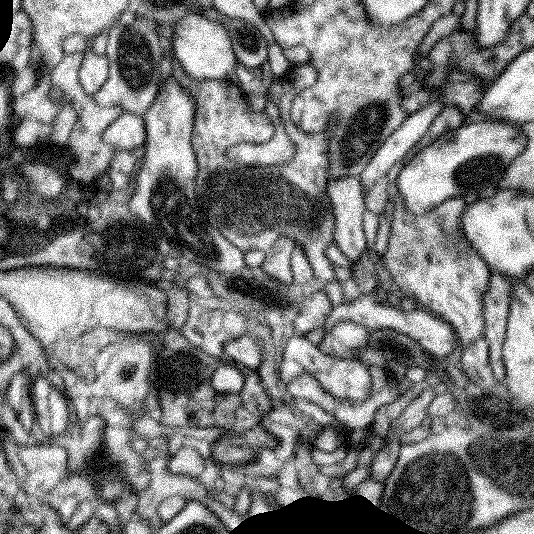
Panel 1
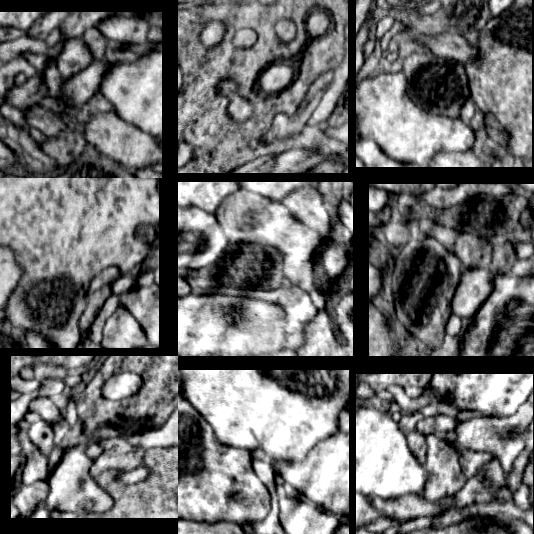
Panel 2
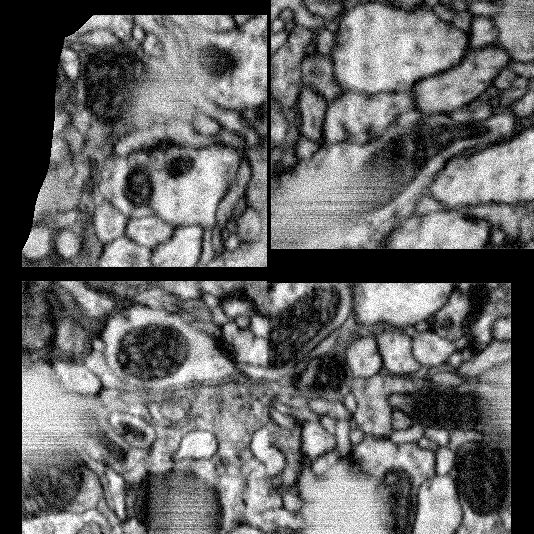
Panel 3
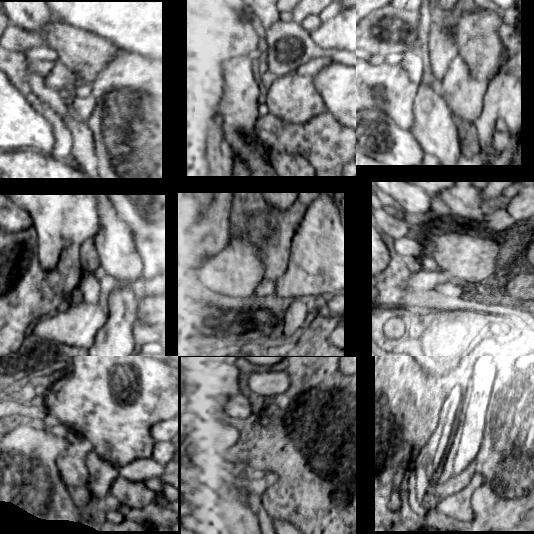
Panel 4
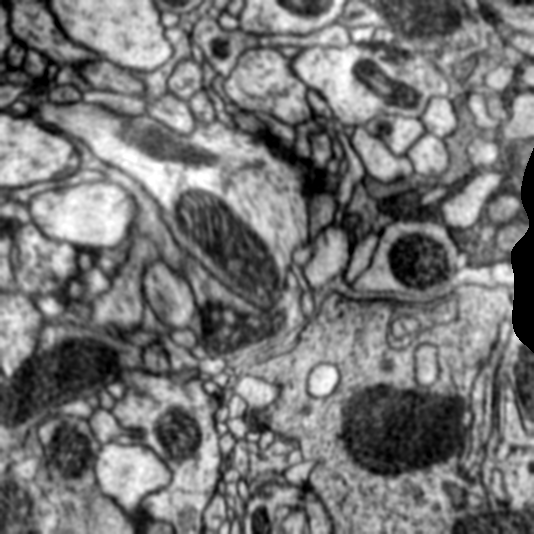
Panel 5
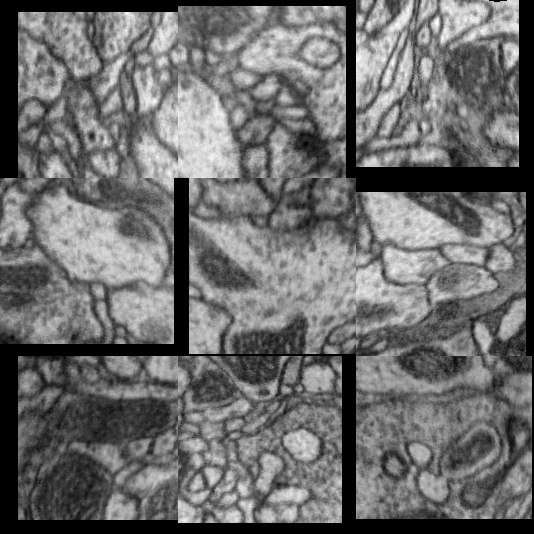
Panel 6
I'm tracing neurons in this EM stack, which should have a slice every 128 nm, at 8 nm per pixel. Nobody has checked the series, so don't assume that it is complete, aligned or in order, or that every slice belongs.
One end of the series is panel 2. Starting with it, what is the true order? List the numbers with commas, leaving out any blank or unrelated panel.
2, 6, 3, 5, 4, 1

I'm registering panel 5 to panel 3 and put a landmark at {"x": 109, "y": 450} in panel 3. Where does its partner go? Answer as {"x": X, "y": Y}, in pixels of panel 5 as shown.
{"x": 483, "y": 361}

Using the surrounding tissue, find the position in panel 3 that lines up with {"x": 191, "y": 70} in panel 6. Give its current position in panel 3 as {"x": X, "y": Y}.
{"x": 367, "y": 3}

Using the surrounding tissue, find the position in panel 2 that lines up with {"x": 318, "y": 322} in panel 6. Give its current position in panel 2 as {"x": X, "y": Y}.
{"x": 92, "y": 259}

